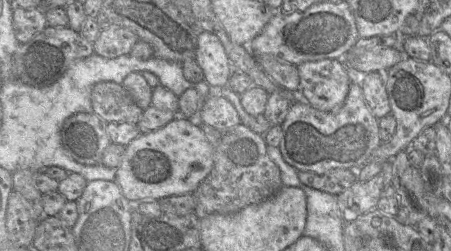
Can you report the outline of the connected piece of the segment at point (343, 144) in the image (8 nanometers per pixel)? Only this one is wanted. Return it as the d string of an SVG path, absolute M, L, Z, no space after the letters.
M355 78L342 107L336 111L315 109L299 98L281 124L279 146L284 160L299 171L323 174L334 169L358 171L372 160L373 152L382 143L379 120L368 108L360 81Z

